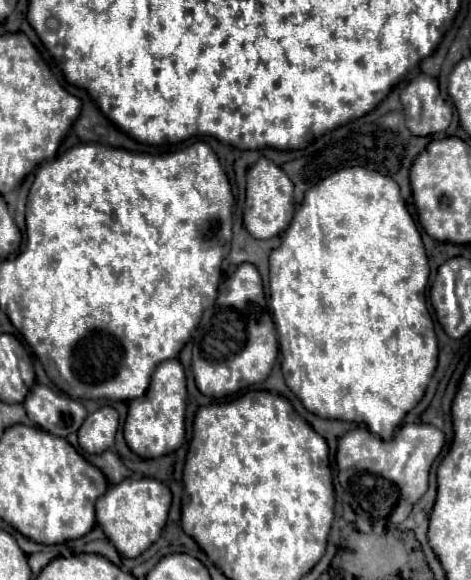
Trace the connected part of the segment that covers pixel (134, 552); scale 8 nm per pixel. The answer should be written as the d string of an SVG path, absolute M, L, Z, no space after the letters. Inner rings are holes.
M127 477L117 485L111 485L105 495L95 503L97 523L105 531L107 539L117 547L123 557L137 557L151 543L155 543L165 527L171 505L171 491L157 479L133 479Z

